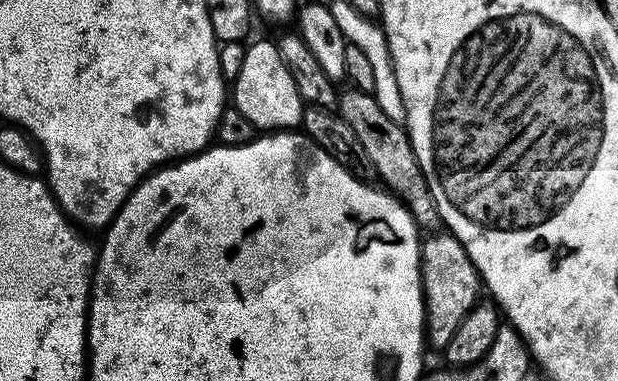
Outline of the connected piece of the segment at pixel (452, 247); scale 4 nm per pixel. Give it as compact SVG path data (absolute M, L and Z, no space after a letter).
M436 231L423 238L420 247L420 286L424 289L426 341L436 351L443 351L454 339L454 331L482 297L480 273L474 267L464 245L447 231Z

